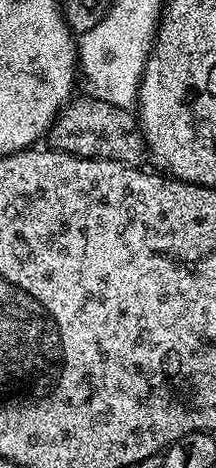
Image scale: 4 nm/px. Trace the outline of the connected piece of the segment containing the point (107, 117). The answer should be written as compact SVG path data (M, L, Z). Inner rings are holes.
M90 97L72 98L59 112L55 124L45 139L54 150L64 151L82 159L108 159L128 163L130 167L140 166L145 159L143 132L139 129L138 118L128 108L109 105L109 101Z

